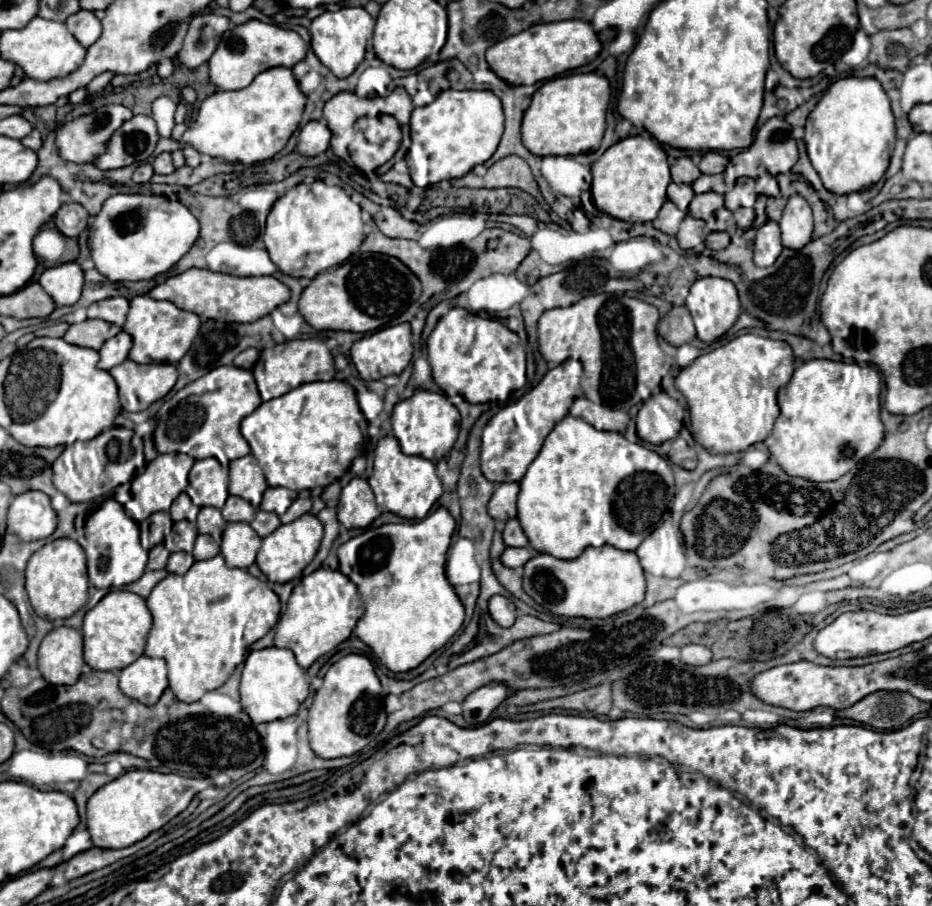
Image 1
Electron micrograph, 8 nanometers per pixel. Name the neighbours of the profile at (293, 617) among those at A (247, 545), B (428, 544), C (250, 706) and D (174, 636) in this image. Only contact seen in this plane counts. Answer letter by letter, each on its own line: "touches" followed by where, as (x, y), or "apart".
A: apart
B: touches (350, 580)
C: touches (293, 655)
D: touches (278, 617)

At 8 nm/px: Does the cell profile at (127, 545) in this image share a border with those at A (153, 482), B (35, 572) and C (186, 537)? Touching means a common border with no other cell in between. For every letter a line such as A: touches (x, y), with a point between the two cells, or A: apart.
A: touches (127, 514)
B: touches (87, 570)
C: apart

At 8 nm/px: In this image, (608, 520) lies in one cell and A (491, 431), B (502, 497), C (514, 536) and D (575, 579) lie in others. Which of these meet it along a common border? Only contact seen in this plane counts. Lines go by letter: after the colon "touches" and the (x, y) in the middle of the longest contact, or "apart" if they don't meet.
A: touches (541, 446)
B: touches (516, 499)
C: touches (523, 531)
D: touches (584, 550)

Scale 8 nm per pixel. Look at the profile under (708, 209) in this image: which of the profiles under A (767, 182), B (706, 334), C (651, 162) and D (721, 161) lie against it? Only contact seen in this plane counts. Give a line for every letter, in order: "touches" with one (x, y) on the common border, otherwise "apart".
A: apart
B: apart
C: apart
D: apart

